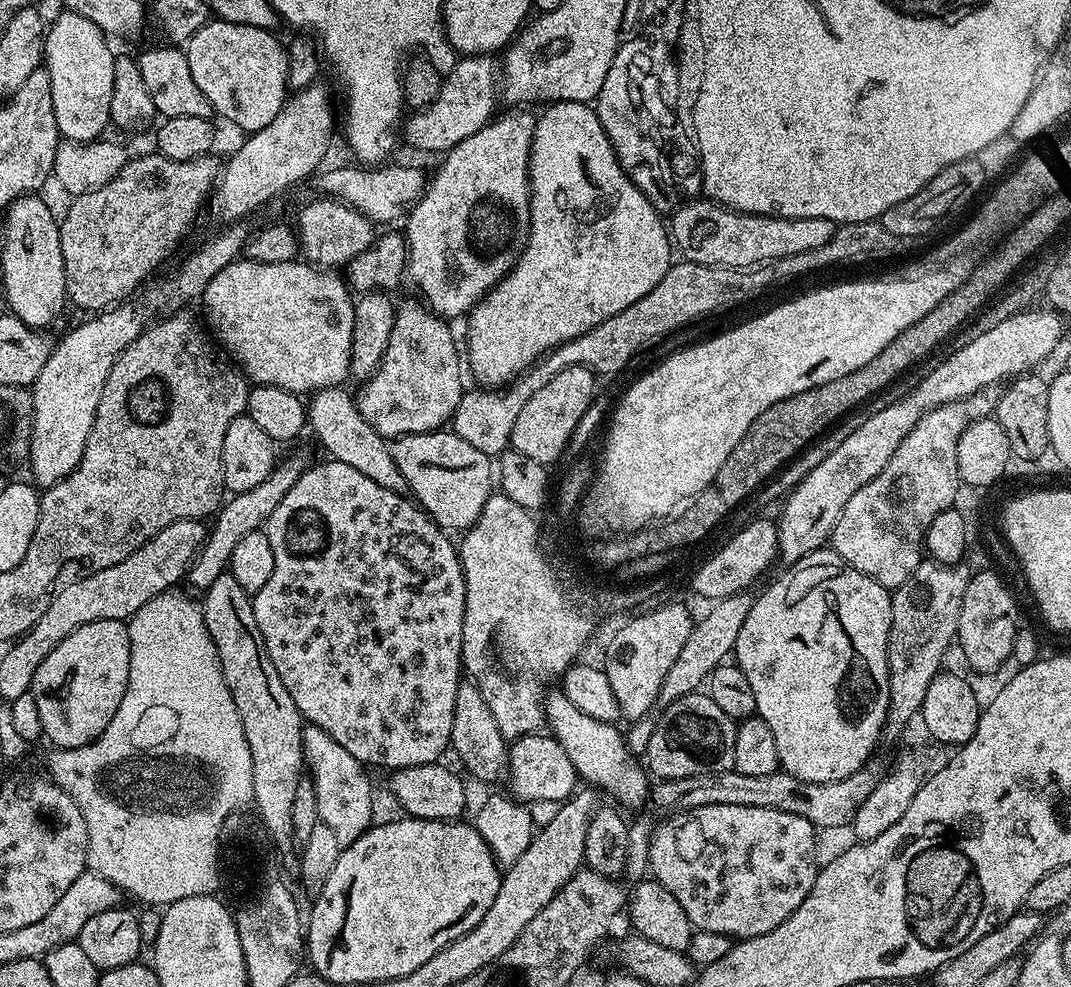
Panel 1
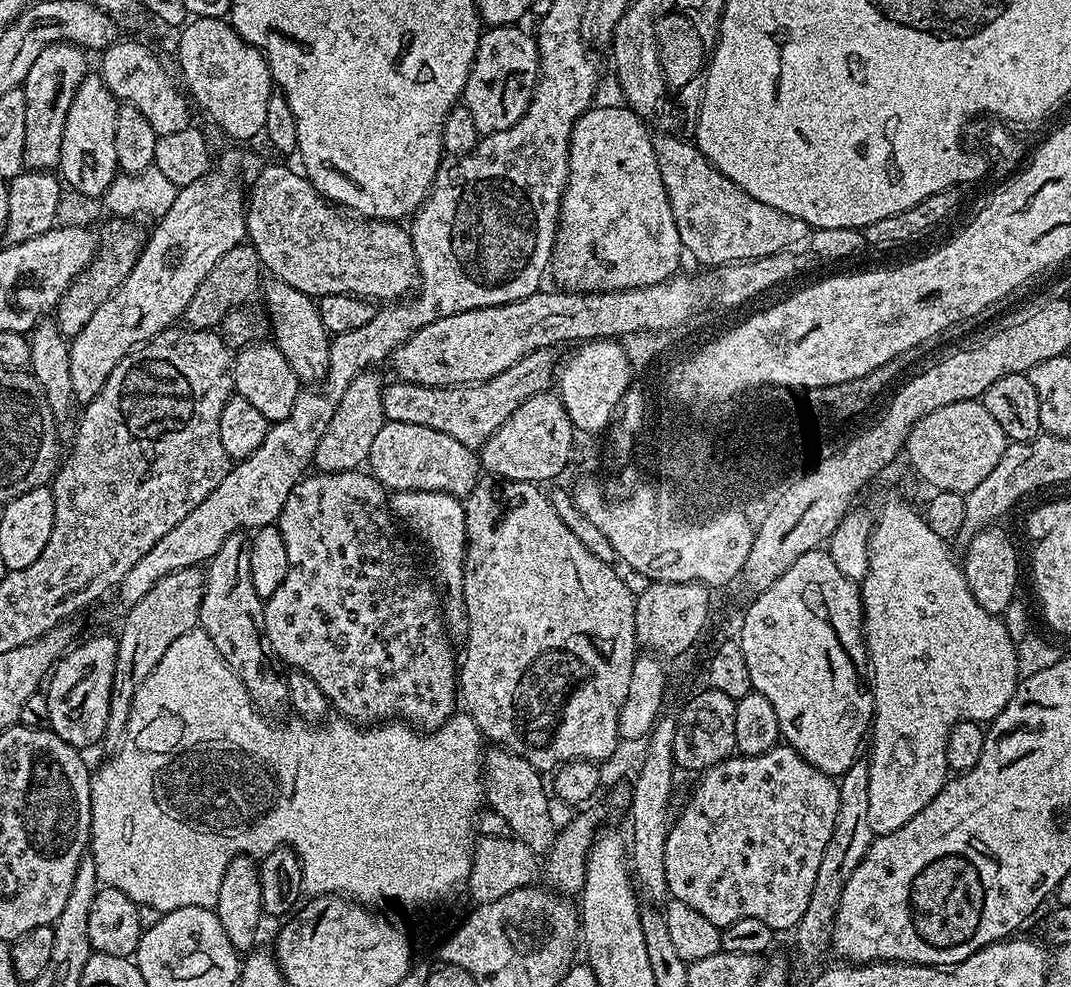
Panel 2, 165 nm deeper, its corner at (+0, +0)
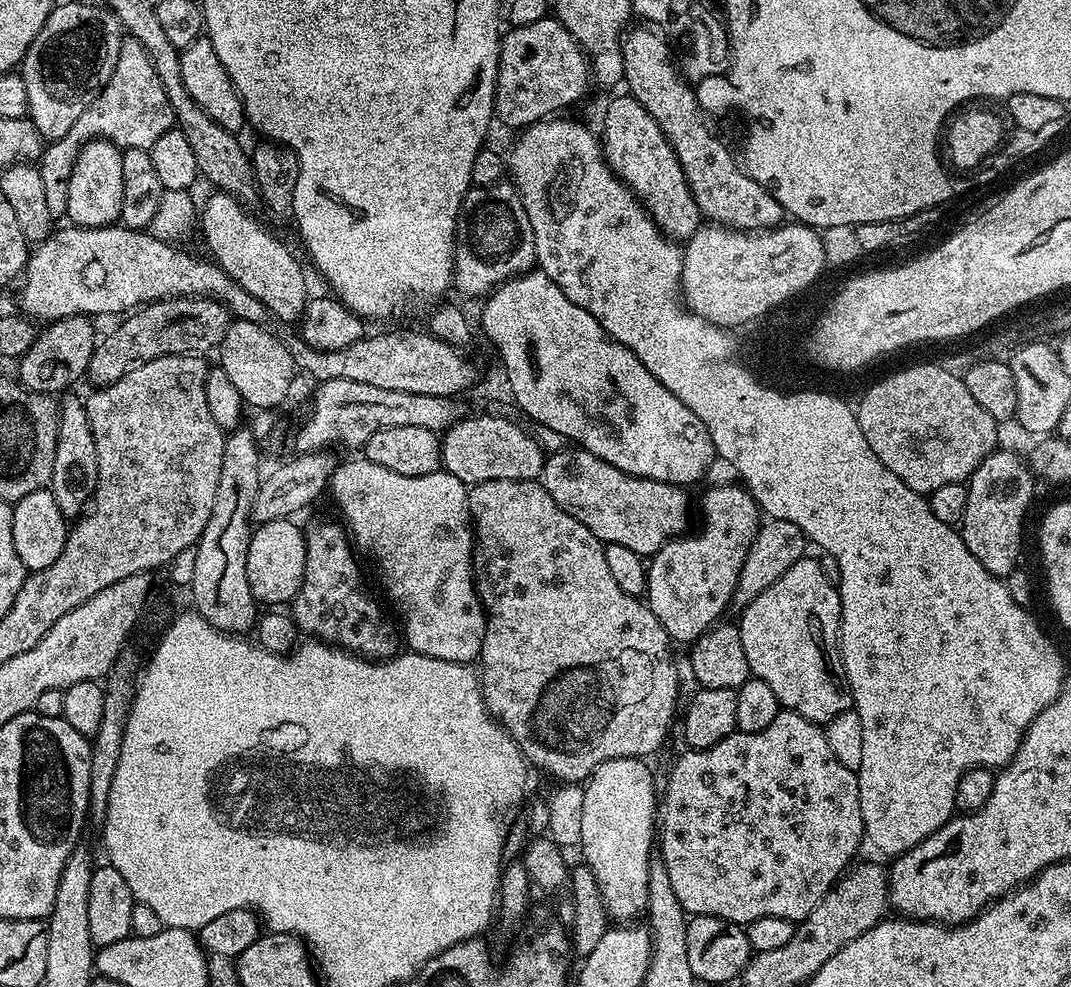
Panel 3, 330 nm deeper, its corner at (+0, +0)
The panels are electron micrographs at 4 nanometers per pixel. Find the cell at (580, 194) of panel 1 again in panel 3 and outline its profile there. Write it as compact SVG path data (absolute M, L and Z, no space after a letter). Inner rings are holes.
M631 94L616 96L608 104L604 112L604 136L602 132L602 147L604 149L604 161L608 163L614 175L623 180L637 200L643 203L648 215L658 225L665 236L676 242L687 242L702 223L702 217L698 210L698 202L690 194L690 186L686 182L686 174L670 146L670 142L662 134L658 122L650 118L647 112Z

